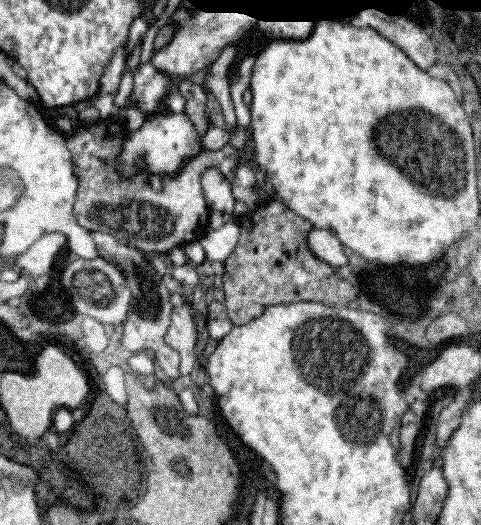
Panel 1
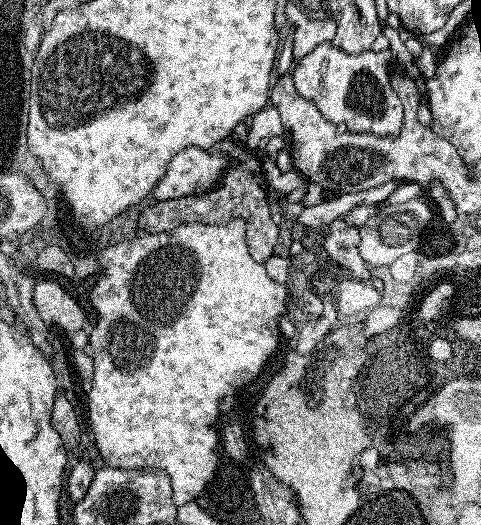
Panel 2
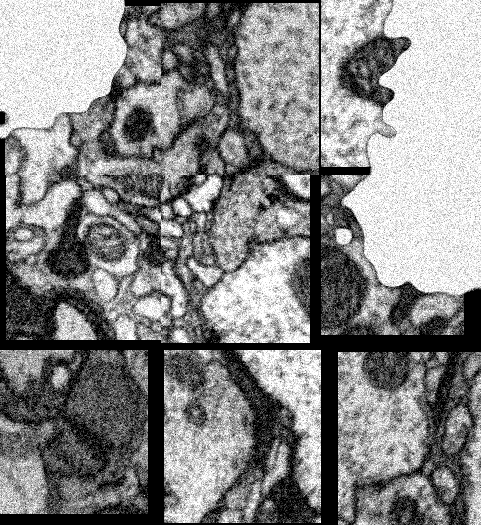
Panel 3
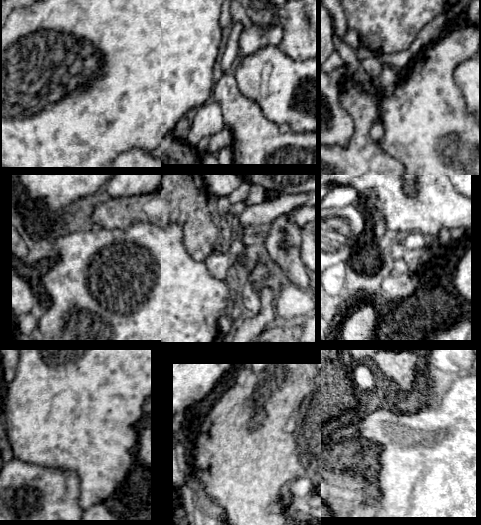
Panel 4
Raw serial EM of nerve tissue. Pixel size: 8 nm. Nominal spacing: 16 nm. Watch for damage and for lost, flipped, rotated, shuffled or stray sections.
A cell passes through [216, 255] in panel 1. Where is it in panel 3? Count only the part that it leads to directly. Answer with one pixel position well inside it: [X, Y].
[201, 198]

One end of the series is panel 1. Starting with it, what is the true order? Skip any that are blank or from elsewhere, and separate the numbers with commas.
1, 3, 4, 2

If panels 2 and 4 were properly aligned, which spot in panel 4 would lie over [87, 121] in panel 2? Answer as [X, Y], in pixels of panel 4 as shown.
[35, 115]

